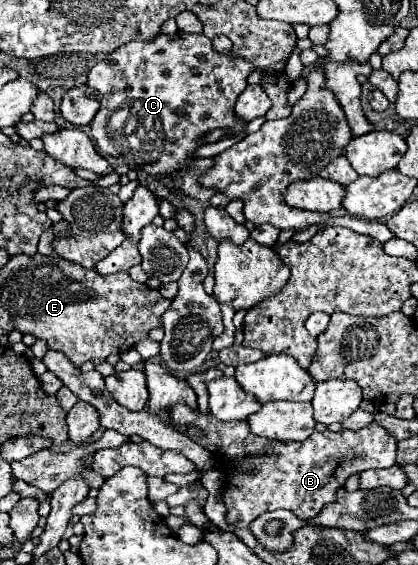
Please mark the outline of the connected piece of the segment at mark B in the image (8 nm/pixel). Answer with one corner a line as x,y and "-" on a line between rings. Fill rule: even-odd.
184,404
172,408
172,418
176,426
192,424
204,430
204,438
194,440
216,454
218,466
226,476
226,518
228,522
242,526
250,526
254,518
276,508
292,510
300,520
308,520
316,516
326,502
330,502
330,494
336,494
350,474
368,468
388,468
396,458
396,440
374,422
362,430
314,432
302,442
274,442
254,436
248,430
246,420
222,422
212,414
206,418
200,412
188,410
-
236,468
252,468
254,472
242,476

